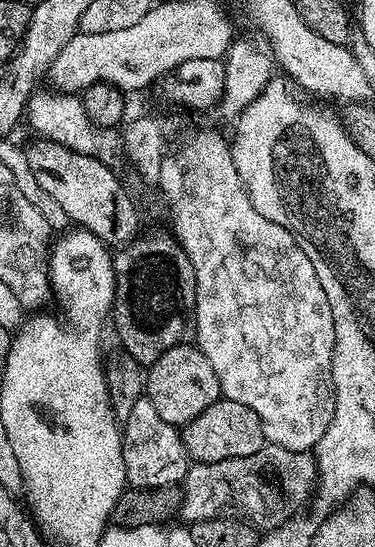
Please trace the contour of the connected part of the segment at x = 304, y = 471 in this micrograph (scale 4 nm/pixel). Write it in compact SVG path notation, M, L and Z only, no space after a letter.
M265 443L258 454L246 458L193 463L182 481L178 516L184 522L203 522L214 519L218 510L232 507L257 530L277 528L291 516L305 511L316 486L316 458L311 451L286 450L277 444Z

